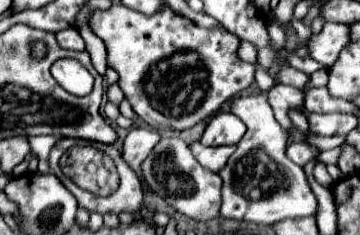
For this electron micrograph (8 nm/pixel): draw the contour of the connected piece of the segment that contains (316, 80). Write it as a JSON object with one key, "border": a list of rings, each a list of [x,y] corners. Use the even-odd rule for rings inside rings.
{"border":[[[321,69],[310,75],[310,81],[303,89],[303,92],[306,93],[308,89],[313,87],[324,87],[328,83],[328,71],[326,69]]]}

